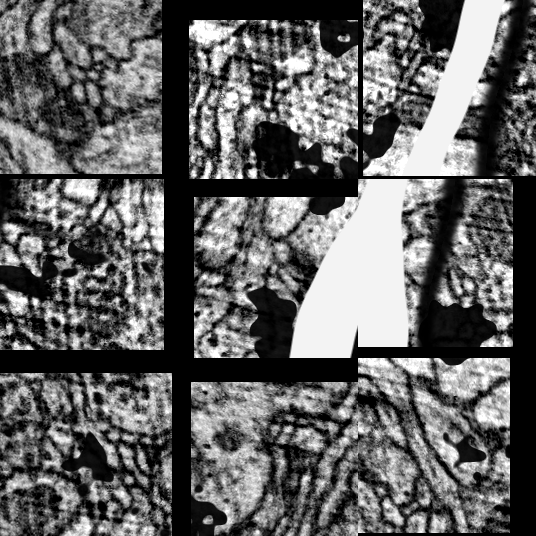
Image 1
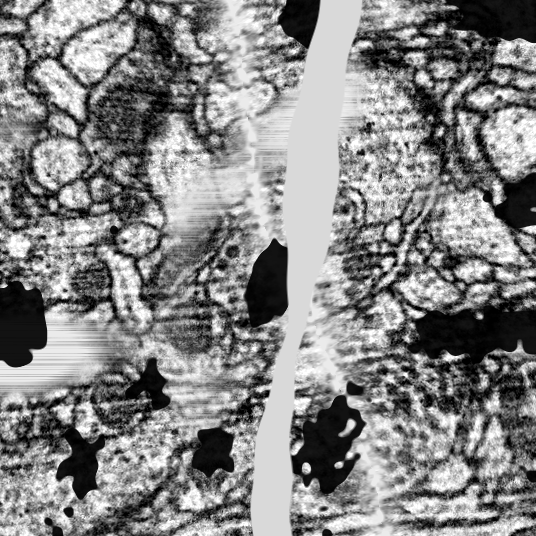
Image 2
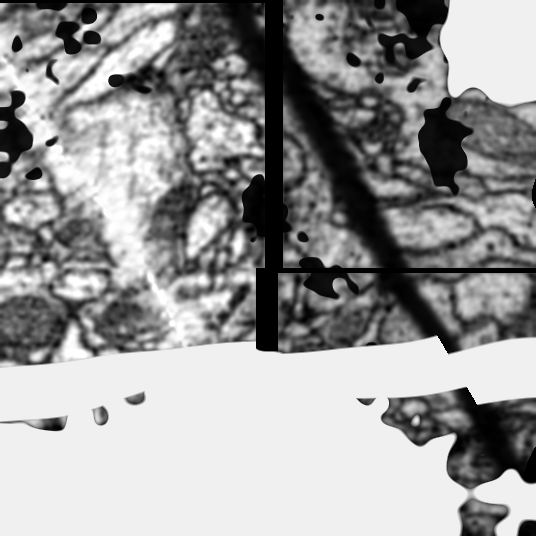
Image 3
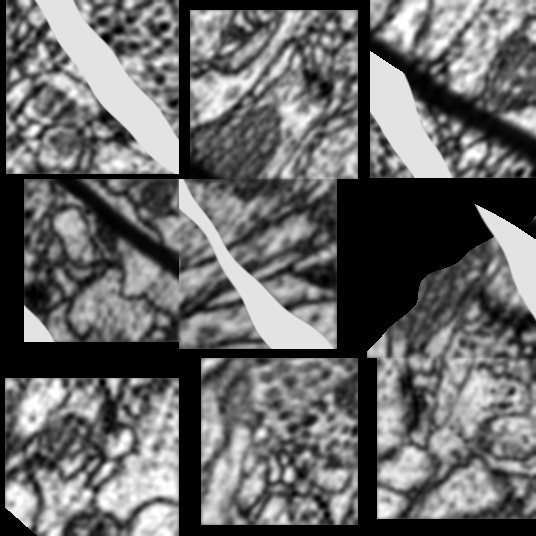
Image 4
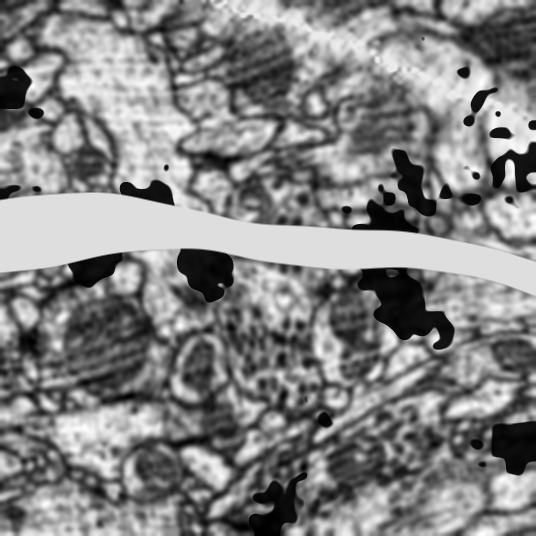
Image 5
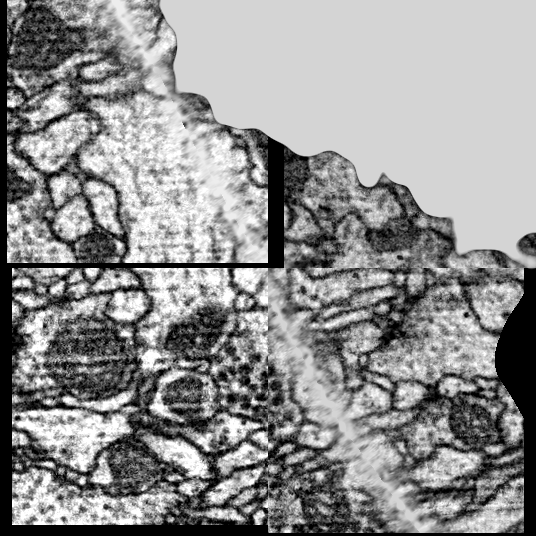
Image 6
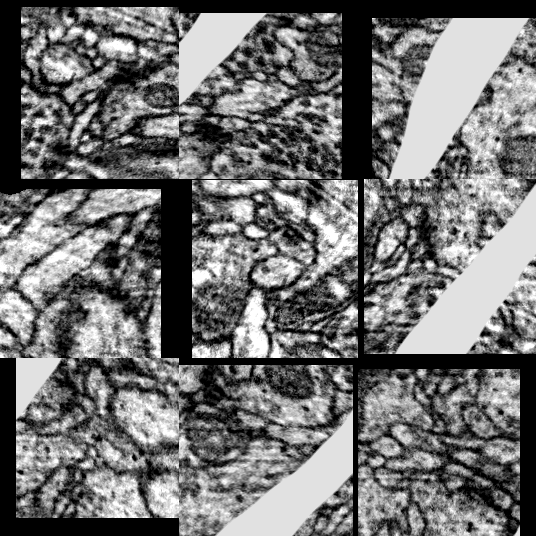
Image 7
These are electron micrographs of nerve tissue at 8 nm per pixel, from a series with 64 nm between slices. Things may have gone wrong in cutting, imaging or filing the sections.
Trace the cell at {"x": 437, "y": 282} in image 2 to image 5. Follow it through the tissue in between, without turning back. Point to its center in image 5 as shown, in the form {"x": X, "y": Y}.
{"x": 409, "y": 356}

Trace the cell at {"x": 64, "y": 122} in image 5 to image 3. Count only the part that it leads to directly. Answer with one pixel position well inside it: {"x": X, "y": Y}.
{"x": 28, "y": 212}

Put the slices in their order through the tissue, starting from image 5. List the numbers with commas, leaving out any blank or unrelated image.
5, 6, 4, 1, 3, 7, 2

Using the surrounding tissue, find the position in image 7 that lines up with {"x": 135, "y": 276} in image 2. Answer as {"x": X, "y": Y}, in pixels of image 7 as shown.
{"x": 262, "y": 309}

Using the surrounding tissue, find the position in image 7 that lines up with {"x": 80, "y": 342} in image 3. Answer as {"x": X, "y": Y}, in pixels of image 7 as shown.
{"x": 257, "y": 329}

